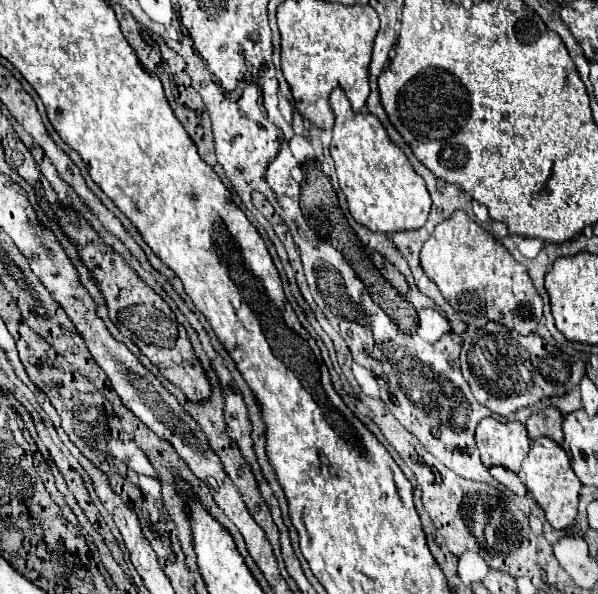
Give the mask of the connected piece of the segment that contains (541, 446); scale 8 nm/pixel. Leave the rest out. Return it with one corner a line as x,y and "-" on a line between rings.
549,437
535,439
531,443
531,449
529,449
525,461
523,461
523,473
525,473
527,493
545,511
551,527
553,529
571,527
577,517
577,499
579,499
581,481
573,473
571,461
569,461
569,455
565,453
565,449
559,443
553,443
553,439
549,439

